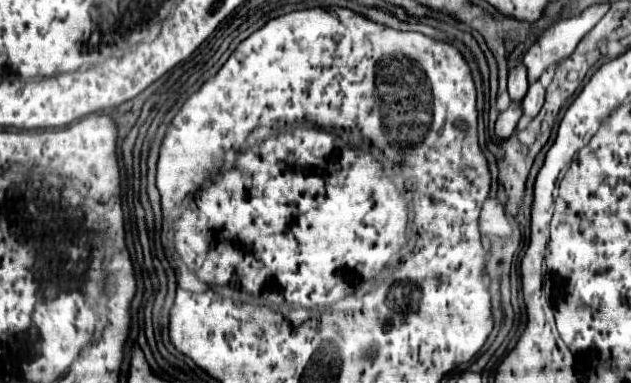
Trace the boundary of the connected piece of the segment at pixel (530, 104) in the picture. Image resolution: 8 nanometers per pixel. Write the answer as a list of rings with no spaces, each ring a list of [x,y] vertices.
[[[534,82],[530,88],[528,88],[528,94],[524,96],[522,100],[522,112],[528,116],[528,118],[534,118],[540,108],[544,104],[544,88],[540,82]]]

